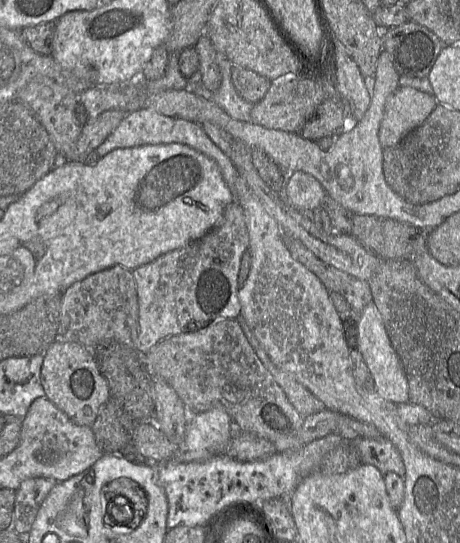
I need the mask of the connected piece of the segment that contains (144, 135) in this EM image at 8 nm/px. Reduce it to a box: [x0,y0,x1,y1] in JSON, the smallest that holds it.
[95,108,238,194]

